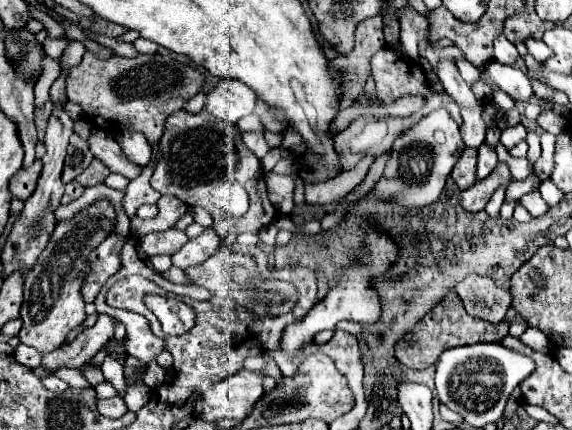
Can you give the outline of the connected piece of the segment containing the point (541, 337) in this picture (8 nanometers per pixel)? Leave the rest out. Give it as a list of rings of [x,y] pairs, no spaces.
[[[529,327],[521,337],[519,337],[527,347],[539,351],[539,353],[551,353],[553,351],[553,345],[549,343],[547,335],[535,327]]]

